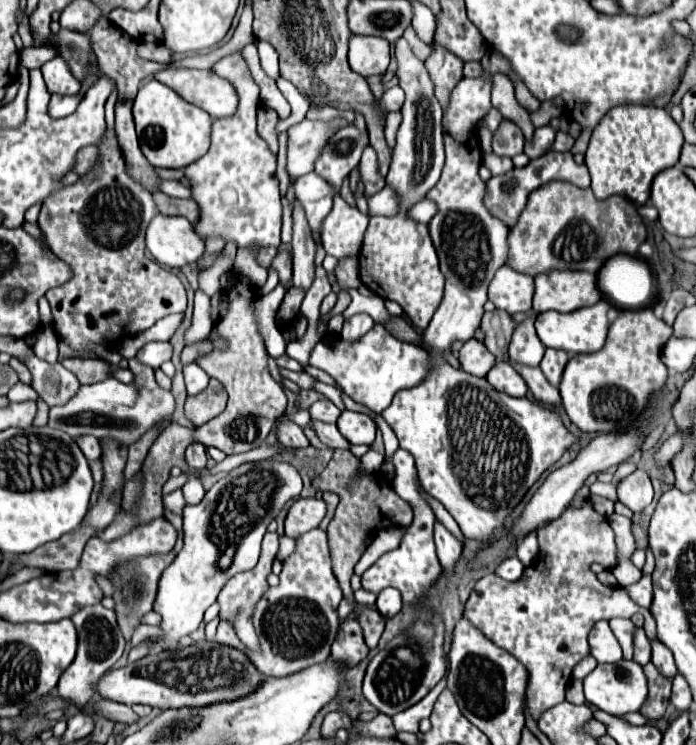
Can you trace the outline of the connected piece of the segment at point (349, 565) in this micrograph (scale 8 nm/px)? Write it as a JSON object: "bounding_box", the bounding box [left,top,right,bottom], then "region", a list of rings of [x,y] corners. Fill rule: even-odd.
{"bounding_box":[311,449,413,609],"region":[[[337,449],[333,453],[333,459],[327,463],[327,467],[323,469],[321,475],[317,475],[311,485],[315,491],[325,493],[325,491],[333,491],[339,495],[339,505],[335,511],[333,521],[329,523],[327,529],[327,539],[329,539],[329,553],[331,553],[331,565],[333,565],[333,575],[339,581],[341,589],[343,589],[343,597],[345,601],[349,601],[353,605],[353,609],[359,605],[353,597],[349,579],[353,575],[353,567],[359,561],[361,553],[365,553],[367,549],[367,537],[375,531],[379,531],[379,511],[383,517],[387,517],[391,523],[395,525],[409,525],[413,521],[413,509],[407,501],[403,501],[395,491],[391,489],[383,489],[379,493],[379,475],[365,475],[359,477],[357,481],[353,479],[355,473],[359,469],[359,459],[355,455],[351,455],[345,449]]]}

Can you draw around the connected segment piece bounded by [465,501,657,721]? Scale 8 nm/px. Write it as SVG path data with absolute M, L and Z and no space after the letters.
M583 501L583 507L579 509L567 509L565 515L551 521L547 527L539 529L539 561L531 567L527 567L525 577L509 583L497 575L485 575L477 581L467 605L465 605L465 619L471 621L489 641L493 641L497 647L509 651L515 659L519 659L527 671L529 671L529 687L527 687L527 711L529 715L539 721L543 711L555 707L557 703L563 703L565 699L565 687L571 679L571 669L589 655L589 643L587 635L591 627L601 619L611 617L631 617L633 613L643 613L645 617L645 635L655 641L657 629L655 619L649 609L639 607L625 589L613 589L597 581L597 577L589 571L591 563L601 563L605 569L613 569L617 565L617 545L615 545L615 533L609 525L609 521L601 515L597 515L589 501Z

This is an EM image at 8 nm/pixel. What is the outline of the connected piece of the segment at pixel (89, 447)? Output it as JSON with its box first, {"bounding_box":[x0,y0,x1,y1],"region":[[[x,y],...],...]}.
{"bounding_box":[77,437,101,459],"region":[[[79,437],[77,445],[81,447],[81,451],[87,459],[99,459],[101,457],[101,445],[95,437]]]}

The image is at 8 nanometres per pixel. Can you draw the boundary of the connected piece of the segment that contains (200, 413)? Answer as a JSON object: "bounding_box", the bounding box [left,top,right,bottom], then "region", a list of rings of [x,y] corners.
{"bounding_box":[185,379,227,425],"region":[[[211,379],[205,391],[187,397],[185,415],[191,419],[193,425],[203,425],[209,419],[217,417],[225,409],[225,403],[227,403],[227,393],[223,385],[217,379]]]}

